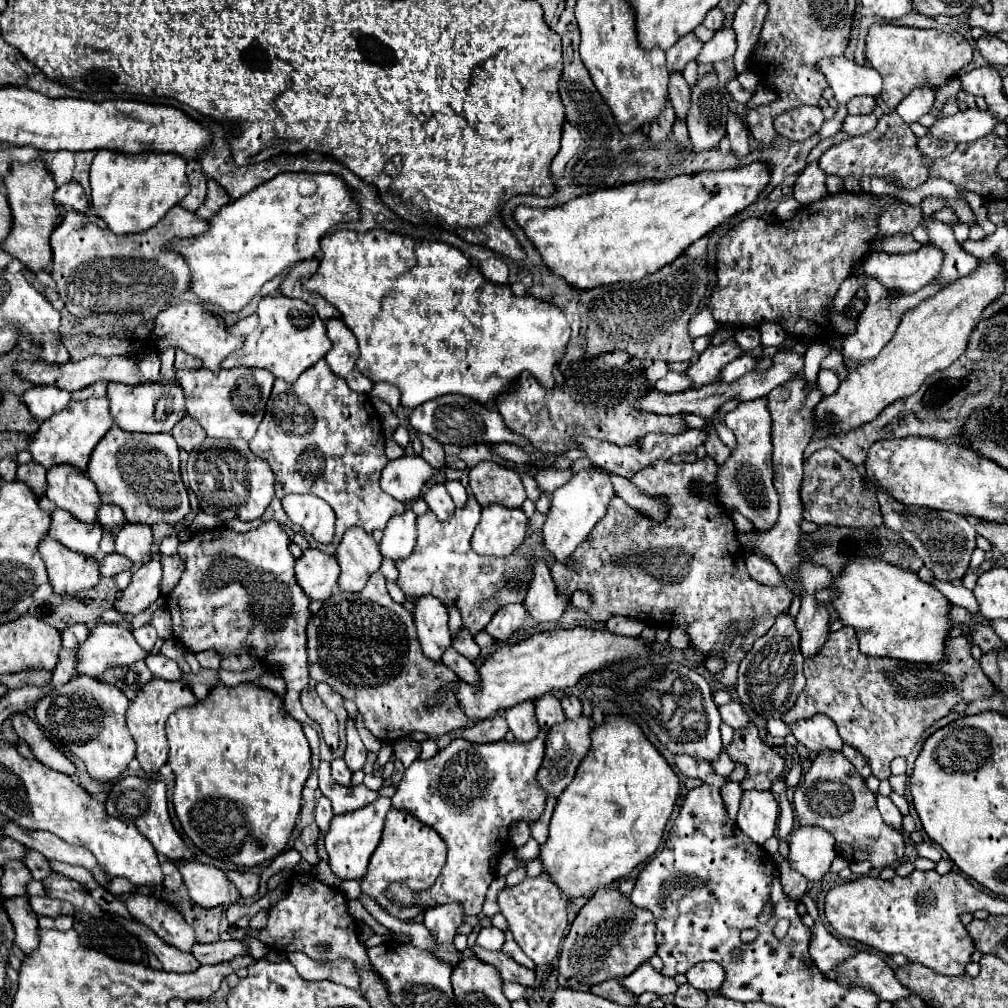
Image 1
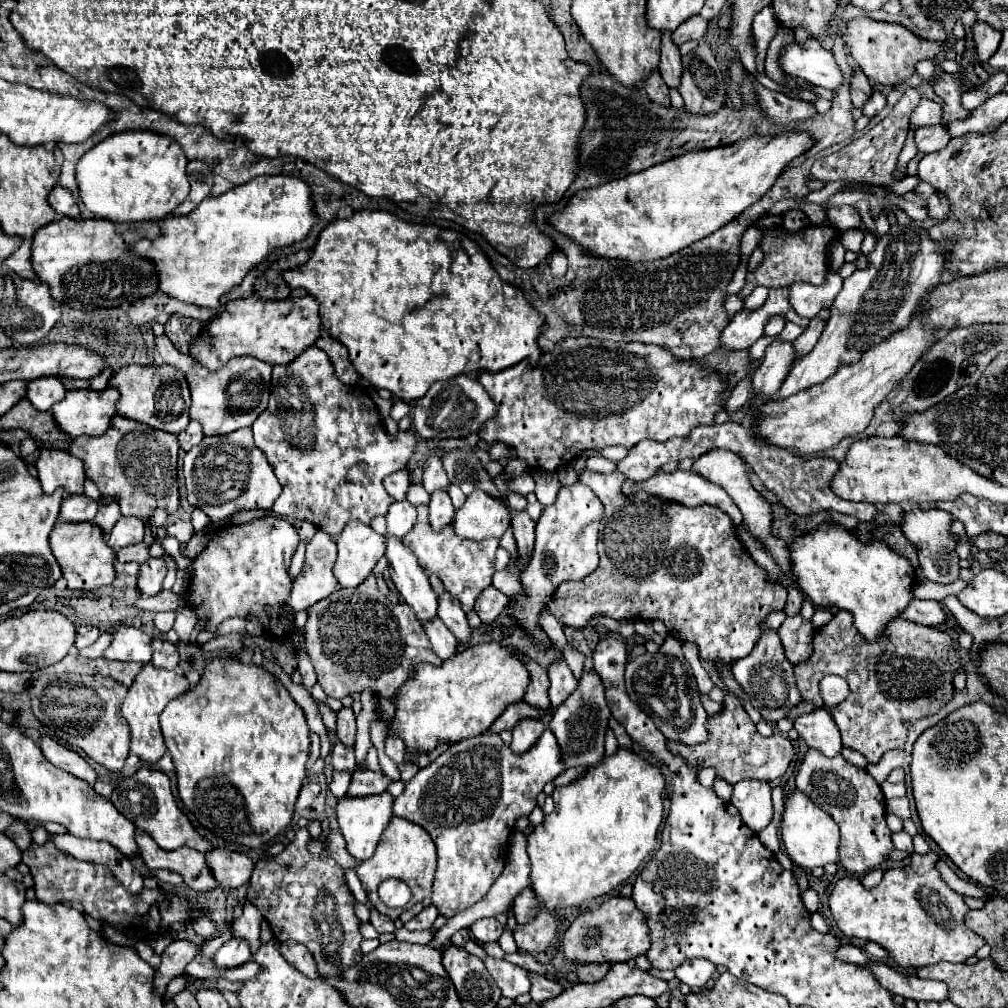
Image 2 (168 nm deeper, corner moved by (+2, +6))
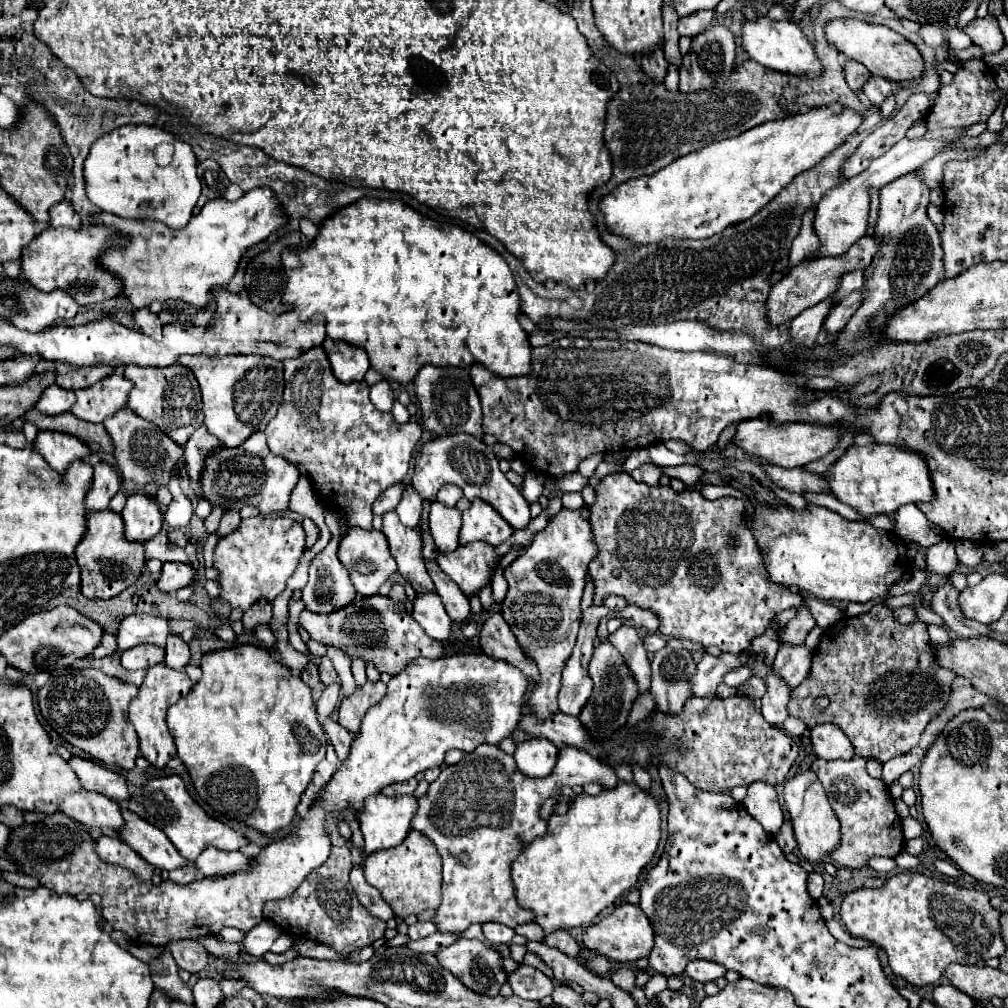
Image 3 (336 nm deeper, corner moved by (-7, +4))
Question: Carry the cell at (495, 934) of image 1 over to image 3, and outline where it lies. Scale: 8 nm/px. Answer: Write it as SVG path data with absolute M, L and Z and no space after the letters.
M486 922L482 926L482 932L484 932L486 940L490 940L494 944L510 944L514 934L516 934L510 926L504 926L504 924L498 924L498 922Z

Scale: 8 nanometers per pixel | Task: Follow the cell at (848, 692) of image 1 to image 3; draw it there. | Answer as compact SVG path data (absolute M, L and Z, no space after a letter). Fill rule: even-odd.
M876 604L870 612L860 614L856 618L842 618L822 634L822 640L814 650L812 670L808 678L804 680L804 684L792 690L788 714L804 720L808 728L824 722L840 726L854 744L856 756L886 762L892 756L906 754L914 746L918 746L924 726L934 716L938 716L948 704L950 686L952 680L956 678L952 670L946 670L936 662L936 654L932 650L934 646L930 644L928 638L928 624L924 622L900 624L894 618L894 610L884 604ZM818 694L830 698L828 708L822 712L814 708L814 698Z

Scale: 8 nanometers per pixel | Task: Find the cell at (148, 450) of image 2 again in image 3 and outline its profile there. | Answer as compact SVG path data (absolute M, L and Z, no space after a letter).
M122 408L120 412L116 412L116 416L104 420L104 428L114 442L114 458L120 470L122 490L126 490L126 494L132 492L134 484L144 486L148 482L154 482L156 486L168 488L172 480L172 472L178 468L178 462L184 454L182 446L178 446L170 436L166 436L160 428L156 428L156 424L136 416L130 408Z

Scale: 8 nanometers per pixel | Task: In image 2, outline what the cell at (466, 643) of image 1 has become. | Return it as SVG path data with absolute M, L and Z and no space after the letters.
M443 592L439 596L439 610L437 616L443 620L443 624L455 634L455 638L459 642L467 642L471 636L471 628L467 624L465 612L459 606L459 600L455 596L451 596L449 592Z

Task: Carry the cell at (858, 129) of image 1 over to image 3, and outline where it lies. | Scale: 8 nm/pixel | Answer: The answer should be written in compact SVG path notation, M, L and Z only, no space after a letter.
M874 76L872 80L868 80L868 84L864 86L864 94L868 96L868 100L874 106L880 106L888 96L892 96L892 84L886 78L878 78Z

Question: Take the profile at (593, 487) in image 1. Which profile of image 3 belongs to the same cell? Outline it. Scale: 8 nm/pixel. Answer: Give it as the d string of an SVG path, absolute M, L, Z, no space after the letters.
M588 504L580 510L562 508L548 526L534 536L532 546L504 570L508 594L502 602L502 616L520 640L520 646L540 668L540 684L534 686L526 700L530 712L538 718L548 718L558 712L556 694L560 690L562 668L576 642L588 566L598 556L592 524L584 518L584 510L588 510Z

